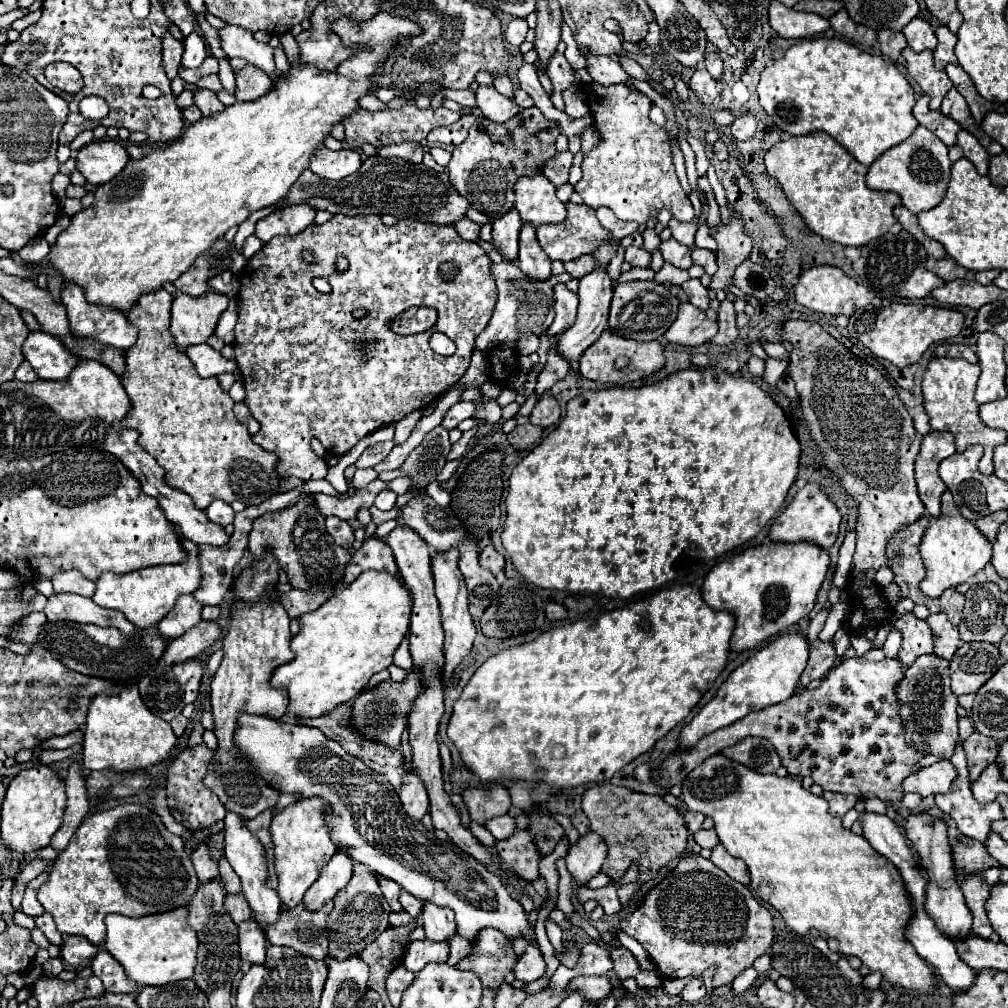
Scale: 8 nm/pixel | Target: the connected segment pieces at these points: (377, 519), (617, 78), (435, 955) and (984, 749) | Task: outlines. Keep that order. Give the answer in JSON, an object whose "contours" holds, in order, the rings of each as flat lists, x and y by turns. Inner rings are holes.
{"contours":[[[373,505,369,509,369,511,371,513,372,522,374,522,376,525,379,525,382,522,388,521,390,519,396,519,396,517,398,515,397,509,392,509,387,512,382,512,375,505]],[[590,56,586,70,590,72,592,80,598,82,598,84,602,84,602,86,626,84,626,86,630,86,634,92,638,92,636,86,632,84,632,78,626,74,626,70,624,70,618,62,610,60,610,58,606,58,606,56]],[[412,942,402,958,402,966,410,972,418,974,430,962,446,962,448,958,448,942]],[[974,730,970,734,970,738,962,742,962,748,968,756,970,782,978,780,978,776,984,772,984,768,988,764,996,762,996,756,998,756,998,742,990,740,988,736,982,736,978,730]]]}

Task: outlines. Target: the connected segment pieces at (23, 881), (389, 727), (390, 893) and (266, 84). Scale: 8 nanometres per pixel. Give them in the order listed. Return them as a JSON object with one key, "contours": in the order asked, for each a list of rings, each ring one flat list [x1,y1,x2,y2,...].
{"contours":[[[34,858,30,864,26,864,26,868,16,876,14,880,14,888,12,888,12,906,16,912,20,912,20,904,22,904,22,894,24,894,24,888,26,884,36,878,40,872,44,872,46,868,46,862,40,860,40,858]],[[410,668,402,682,384,680,374,688,364,688,350,702,350,706,354,708,354,728,358,728,358,732,362,732,366,740,378,740,380,744,386,744,386,748,398,750,402,742,402,732,408,728,408,714,412,710,412,704,422,692,422,674,416,668]],[[380,878,380,888,382,888,382,896,386,898,386,902,390,904,392,912,404,912,398,896,400,896,400,886,394,884,392,880,386,880,386,878]],[[244,66,236,74,236,98,242,102,258,100,260,96,266,96,272,88,272,78,254,66]]]}

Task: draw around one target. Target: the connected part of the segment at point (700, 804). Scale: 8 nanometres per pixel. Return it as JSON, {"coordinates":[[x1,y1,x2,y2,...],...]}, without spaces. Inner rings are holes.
{"coordinates":[[716,754,706,758,684,778,682,800,688,810,712,816,724,848,748,864,752,876,750,886,756,896,772,904,792,932,804,936,814,928,828,938,836,938,840,942,840,954,858,956,870,972,882,972,884,980,892,986,922,994,932,994,936,990,934,968,918,956,904,936,914,914,914,904,898,868,890,862,880,864,880,854,864,840,864,836,852,834,842,826,840,818,828,814,828,802,822,796,810,794,796,778,758,774]]}

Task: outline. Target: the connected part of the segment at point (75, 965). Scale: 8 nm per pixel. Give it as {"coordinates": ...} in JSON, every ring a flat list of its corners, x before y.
{"coordinates":[[64,934,64,942,60,946,60,958,68,970,82,970,92,964,92,958,96,956,98,948,90,944,82,936,70,936]]}

